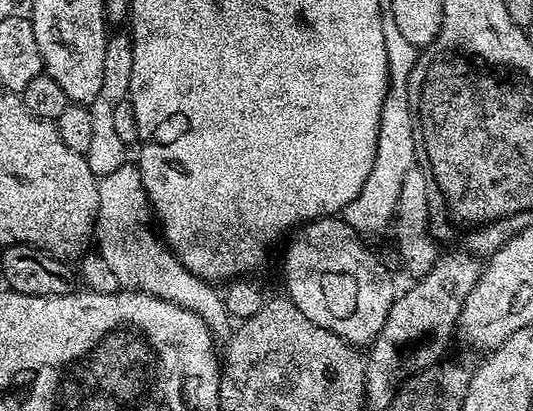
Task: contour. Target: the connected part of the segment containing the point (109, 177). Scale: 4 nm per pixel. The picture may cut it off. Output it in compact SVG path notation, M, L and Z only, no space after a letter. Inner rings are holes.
M127 161L119 169L115 169L115 173L100 176L97 188L99 209L95 224L96 250L118 277L120 286L154 295L156 299L171 301L183 309L191 309L197 312L210 331L228 332L231 316L225 309L224 294L220 290L216 291L213 288L216 286L210 280L201 279L188 271L159 234L153 208L150 207L149 198L143 189L140 169Z

